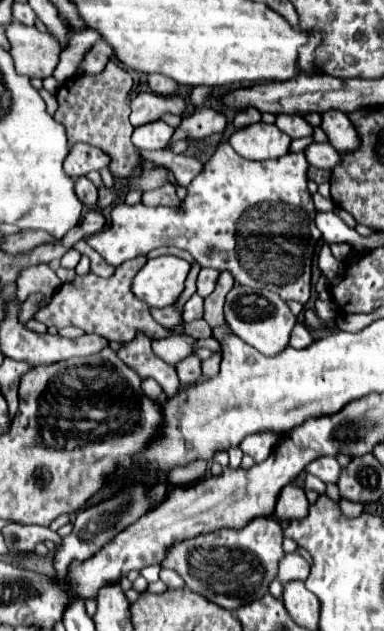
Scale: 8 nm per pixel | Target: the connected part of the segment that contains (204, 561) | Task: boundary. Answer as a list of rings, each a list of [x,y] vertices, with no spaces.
[[[262,516],[250,520],[240,530],[222,528],[178,542],[170,548],[162,566],[176,570],[186,580],[186,586],[196,594],[202,594],[226,610],[234,610],[262,598],[262,594],[268,594],[268,584],[276,578],[282,556],[284,550],[280,522],[270,516]]]

